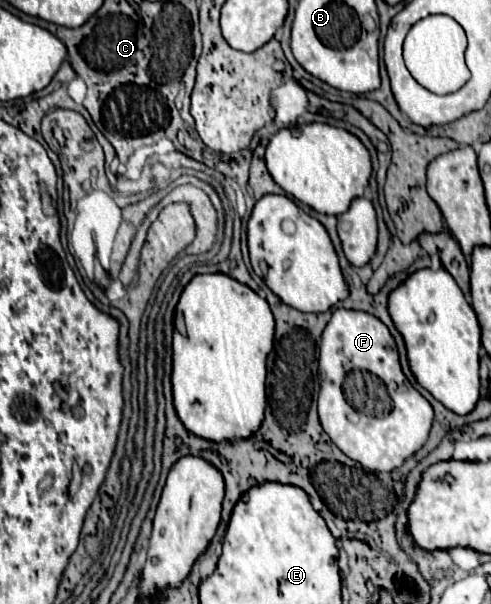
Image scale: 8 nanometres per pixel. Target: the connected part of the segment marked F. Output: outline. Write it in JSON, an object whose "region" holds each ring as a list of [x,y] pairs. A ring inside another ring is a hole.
{"region":[[[337,309],[333,313],[321,341],[319,379],[321,379],[321,393],[319,393],[321,425],[341,451],[353,461],[361,463],[363,467],[375,473],[395,471],[427,443],[435,417],[433,407],[403,375],[395,339],[375,315],[349,309]],[[349,377],[357,379],[357,383],[353,385],[353,397],[347,397],[345,389],[345,385],[349,385],[347,383]],[[389,411],[391,419],[375,419],[364,415],[364,413],[387,415]]]}

